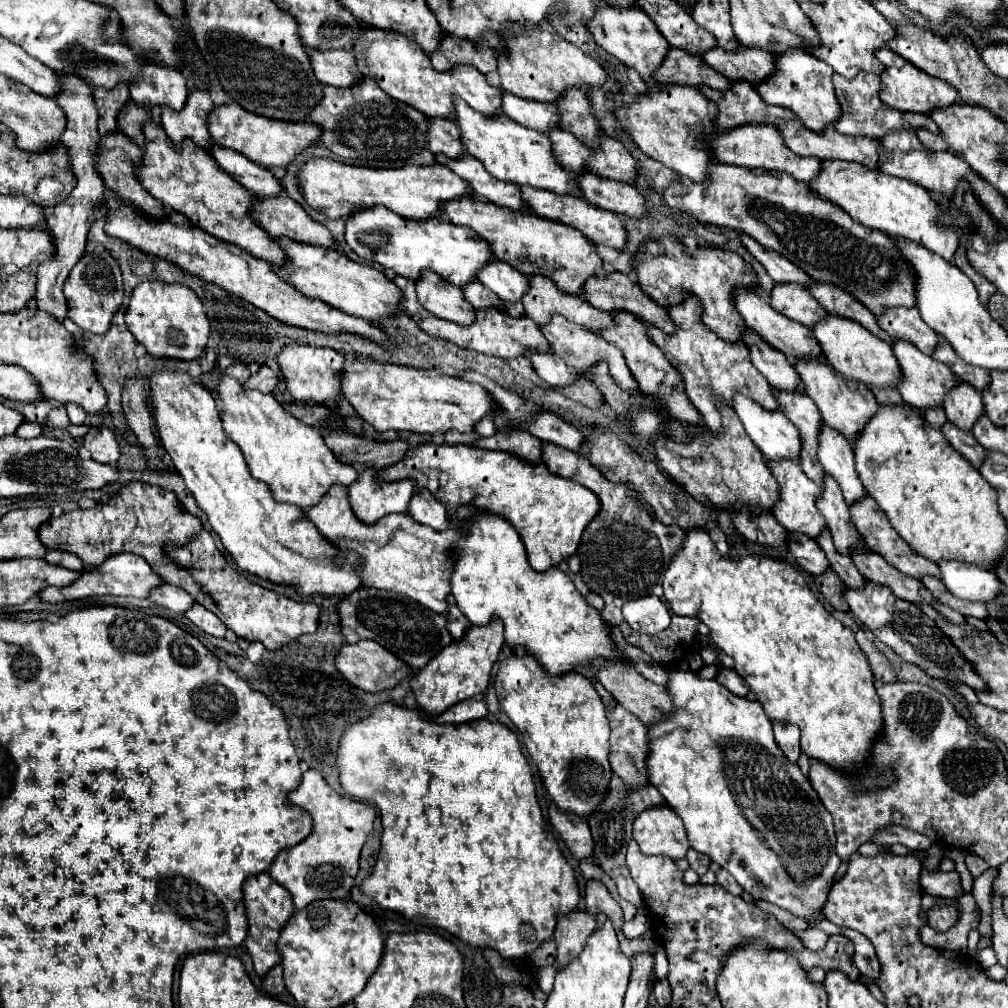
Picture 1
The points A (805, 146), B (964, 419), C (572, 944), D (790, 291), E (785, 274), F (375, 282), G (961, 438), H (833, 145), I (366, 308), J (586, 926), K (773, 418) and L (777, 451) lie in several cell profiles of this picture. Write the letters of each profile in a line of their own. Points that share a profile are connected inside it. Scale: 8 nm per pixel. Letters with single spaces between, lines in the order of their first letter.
A H
B
C J
D
E
F I
G
K L

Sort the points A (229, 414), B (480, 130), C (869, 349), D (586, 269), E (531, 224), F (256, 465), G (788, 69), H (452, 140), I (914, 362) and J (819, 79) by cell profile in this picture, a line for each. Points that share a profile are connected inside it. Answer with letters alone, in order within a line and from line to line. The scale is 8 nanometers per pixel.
A F
B
C
D E
G J
H
I

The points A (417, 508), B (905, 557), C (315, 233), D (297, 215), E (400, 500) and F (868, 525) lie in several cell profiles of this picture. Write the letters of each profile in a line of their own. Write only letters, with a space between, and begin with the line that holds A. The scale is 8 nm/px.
A
B F
C D
E

